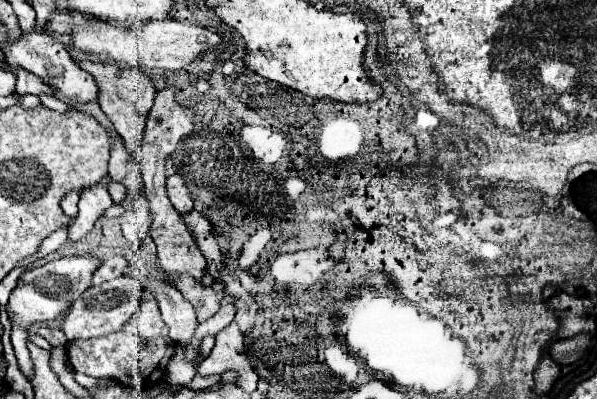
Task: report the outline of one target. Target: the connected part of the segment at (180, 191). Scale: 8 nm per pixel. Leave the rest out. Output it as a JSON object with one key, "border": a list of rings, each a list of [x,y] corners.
{"border":[[[180,175],[168,177],[168,197],[180,213],[190,213],[194,209],[194,199],[190,197],[190,193],[184,185],[184,179]]]}

